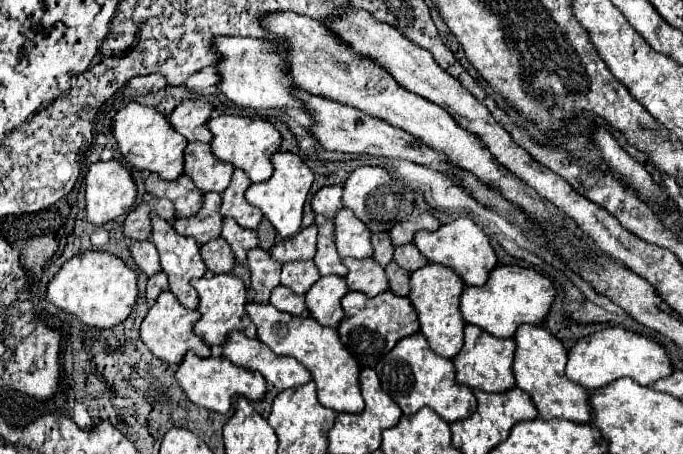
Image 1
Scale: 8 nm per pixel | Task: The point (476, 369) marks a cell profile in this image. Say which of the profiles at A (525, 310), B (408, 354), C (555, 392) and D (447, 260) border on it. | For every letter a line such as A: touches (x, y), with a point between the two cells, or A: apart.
A: touches (487, 331)
B: touches (455, 377)
C: touches (512, 361)
D: apart

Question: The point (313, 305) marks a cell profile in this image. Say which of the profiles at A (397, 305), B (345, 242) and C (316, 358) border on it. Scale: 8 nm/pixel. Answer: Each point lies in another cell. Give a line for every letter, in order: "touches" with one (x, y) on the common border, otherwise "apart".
A: touches (341, 307)
B: apart
C: touches (321, 324)

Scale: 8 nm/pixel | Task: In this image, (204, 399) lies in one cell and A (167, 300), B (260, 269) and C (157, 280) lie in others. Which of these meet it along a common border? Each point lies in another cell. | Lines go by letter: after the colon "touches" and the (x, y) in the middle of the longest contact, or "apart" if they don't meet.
A: touches (195, 354)
B: apart
C: apart

